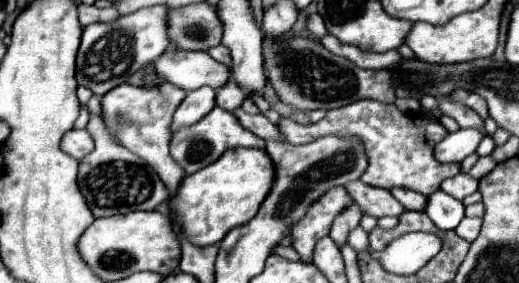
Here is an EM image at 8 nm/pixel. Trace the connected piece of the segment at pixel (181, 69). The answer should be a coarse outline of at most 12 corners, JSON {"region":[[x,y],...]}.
{"region":[[167,49],[161,79],[193,91],[219,89],[229,69],[207,51]]}

